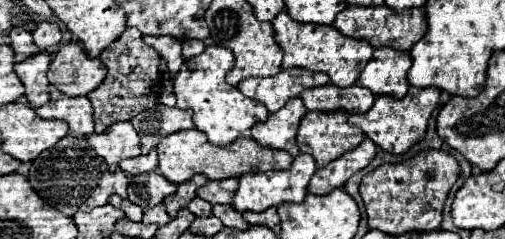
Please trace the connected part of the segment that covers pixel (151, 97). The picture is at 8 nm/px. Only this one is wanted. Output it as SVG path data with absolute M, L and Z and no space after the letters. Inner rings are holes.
M127 27L123 35L113 41L99 59L109 69L107 79L95 91L91 91L89 101L95 109L95 133L103 133L109 125L117 121L129 121L145 109L151 109L159 101L159 53L143 43L141 33L135 27Z

